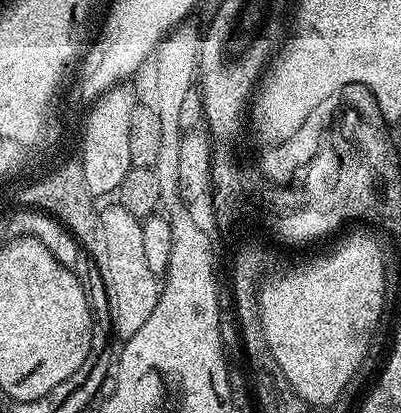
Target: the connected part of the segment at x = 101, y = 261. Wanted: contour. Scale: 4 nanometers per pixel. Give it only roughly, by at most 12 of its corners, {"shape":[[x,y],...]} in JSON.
{"shape":[[99,209],[95,266],[114,336],[137,335],[161,281],[149,271],[143,221]]}

